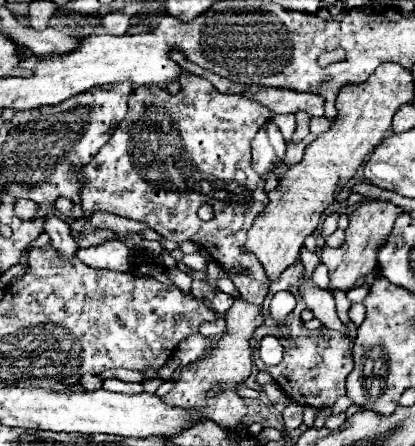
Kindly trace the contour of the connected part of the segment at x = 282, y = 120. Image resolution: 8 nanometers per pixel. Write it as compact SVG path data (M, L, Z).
M294 114L277 115L272 118L273 122L276 124L282 134L284 134L284 139L286 142L290 141L292 134L296 128L296 118Z

